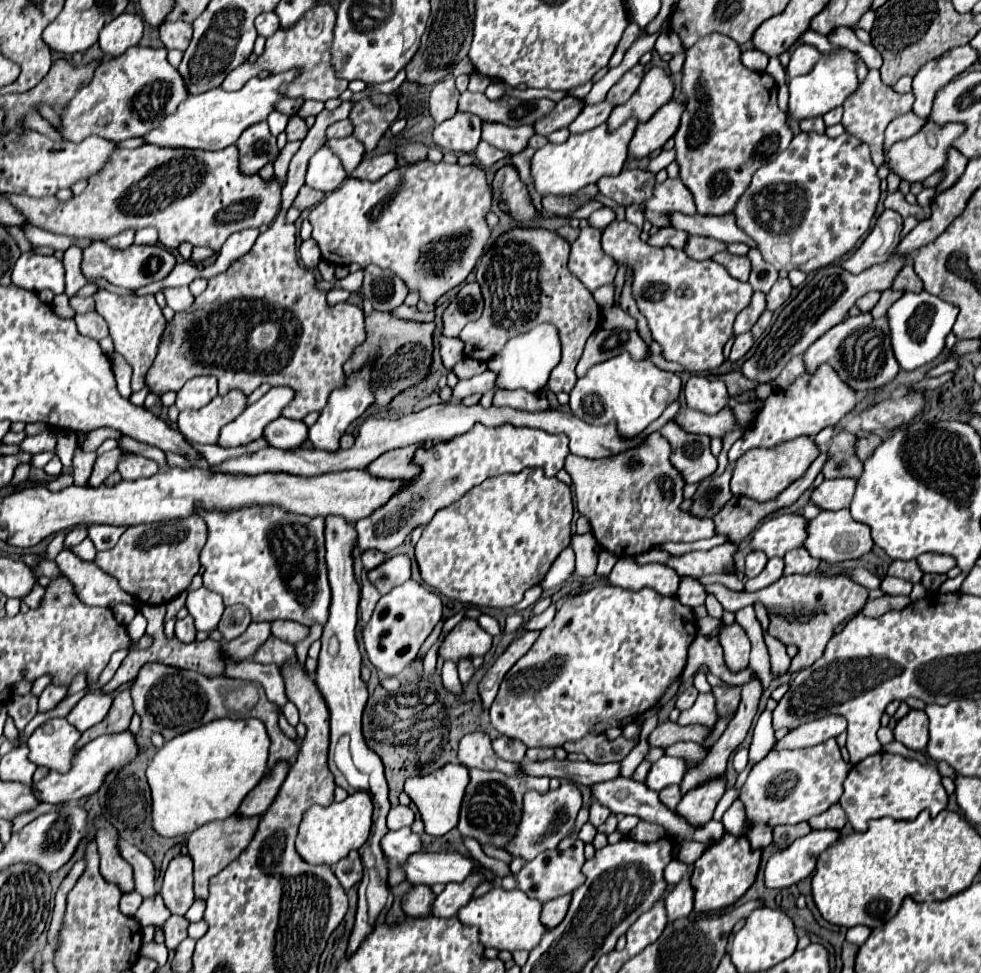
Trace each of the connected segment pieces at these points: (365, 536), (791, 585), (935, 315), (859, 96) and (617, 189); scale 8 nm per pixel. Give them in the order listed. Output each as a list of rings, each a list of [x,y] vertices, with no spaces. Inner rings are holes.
[[[475,423],[473,429],[449,441],[441,441],[429,449],[419,447],[411,463],[421,467],[421,473],[405,483],[385,505],[355,523],[359,549],[379,549],[383,553],[389,553],[397,549],[415,527],[427,525],[439,507],[461,499],[465,491],[483,483],[487,477],[519,473],[527,467],[541,467],[547,477],[555,477],[557,471],[563,469],[567,455],[567,435],[547,433],[533,427],[517,427],[511,423],[503,423],[497,427]]]
[[[809,573],[809,575],[783,575],[777,583],[755,591],[755,593],[739,593],[739,591],[731,591],[723,585],[707,585],[707,593],[713,593],[719,603],[725,607],[725,611],[739,611],[741,606],[754,605],[761,603],[767,609],[769,615],[768,633],[781,641],[783,645],[795,645],[798,648],[798,653],[795,659],[791,661],[791,673],[799,671],[811,663],[815,663],[821,655],[823,649],[827,645],[827,641],[833,637],[837,625],[841,625],[845,619],[855,617],[865,603],[869,601],[869,589],[859,585],[851,575],[841,573],[841,575],[821,575],[821,573]],[[777,611],[815,611],[811,615],[811,619],[793,619],[787,621],[783,615],[777,615]]]
[[[903,293],[899,301],[893,303],[887,311],[889,319],[889,331],[891,331],[891,345],[897,363],[905,371],[913,371],[917,367],[923,367],[931,363],[935,357],[939,357],[945,349],[945,337],[951,333],[951,327],[957,317],[957,307],[927,293]]]
[[[869,69],[867,77],[863,81],[859,81],[859,87],[845,99],[843,103],[843,125],[845,131],[855,135],[857,139],[865,141],[871,149],[871,157],[873,163],[879,167],[883,163],[883,131],[887,127],[887,123],[907,111],[911,111],[913,105],[913,93],[897,93],[893,87],[883,85],[881,83],[881,75],[879,69]]]
[[[627,169],[617,177],[601,179],[597,187],[605,197],[611,197],[623,207],[629,207],[633,203],[643,205],[647,199],[651,199],[651,193],[655,189],[655,173],[647,169]]]

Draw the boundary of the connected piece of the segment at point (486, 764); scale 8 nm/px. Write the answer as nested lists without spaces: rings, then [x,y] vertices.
[[[467,733],[459,743],[459,763],[467,767],[497,771],[497,759],[487,733]]]

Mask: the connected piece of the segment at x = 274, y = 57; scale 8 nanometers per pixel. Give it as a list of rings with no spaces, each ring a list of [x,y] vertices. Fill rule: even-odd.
[[[321,3],[321,7],[311,9],[305,15],[305,19],[301,23],[297,23],[295,27],[291,27],[289,31],[279,29],[273,37],[269,37],[267,39],[267,49],[257,59],[257,63],[249,63],[249,61],[241,63],[237,69],[233,69],[225,77],[225,81],[221,83],[221,87],[229,89],[229,91],[233,91],[237,87],[243,87],[243,83],[247,83],[247,79],[255,77],[263,69],[267,69],[269,73],[281,73],[281,71],[287,71],[291,67],[301,67],[303,75],[299,79],[295,79],[293,85],[283,87],[283,93],[287,97],[305,97],[305,99],[317,99],[317,101],[327,101],[327,99],[339,97],[347,89],[349,81],[347,79],[339,79],[337,73],[335,73],[335,69],[331,67],[331,43],[333,43],[335,19],[337,19],[337,15],[335,15],[333,7],[327,5],[327,3]],[[285,33],[293,35],[293,39],[285,39]]]

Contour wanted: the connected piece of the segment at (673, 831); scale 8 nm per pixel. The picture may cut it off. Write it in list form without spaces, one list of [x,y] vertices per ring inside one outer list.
[[[619,777],[619,779],[611,779],[611,781],[605,781],[605,783],[595,783],[591,785],[591,795],[595,801],[599,801],[601,805],[605,805],[607,809],[611,809],[611,813],[623,813],[623,815],[637,815],[641,817],[643,821],[649,821],[649,823],[657,823],[661,827],[665,827],[665,831],[669,835],[673,835],[675,839],[695,839],[703,845],[713,845],[717,843],[723,835],[725,835],[725,829],[723,829],[723,823],[721,821],[707,821],[705,825],[701,827],[695,827],[691,823],[687,823],[687,819],[683,815],[677,815],[677,811],[665,807],[661,801],[659,801],[659,793],[645,787],[645,783],[639,783],[635,779],[625,779],[625,777]]]

